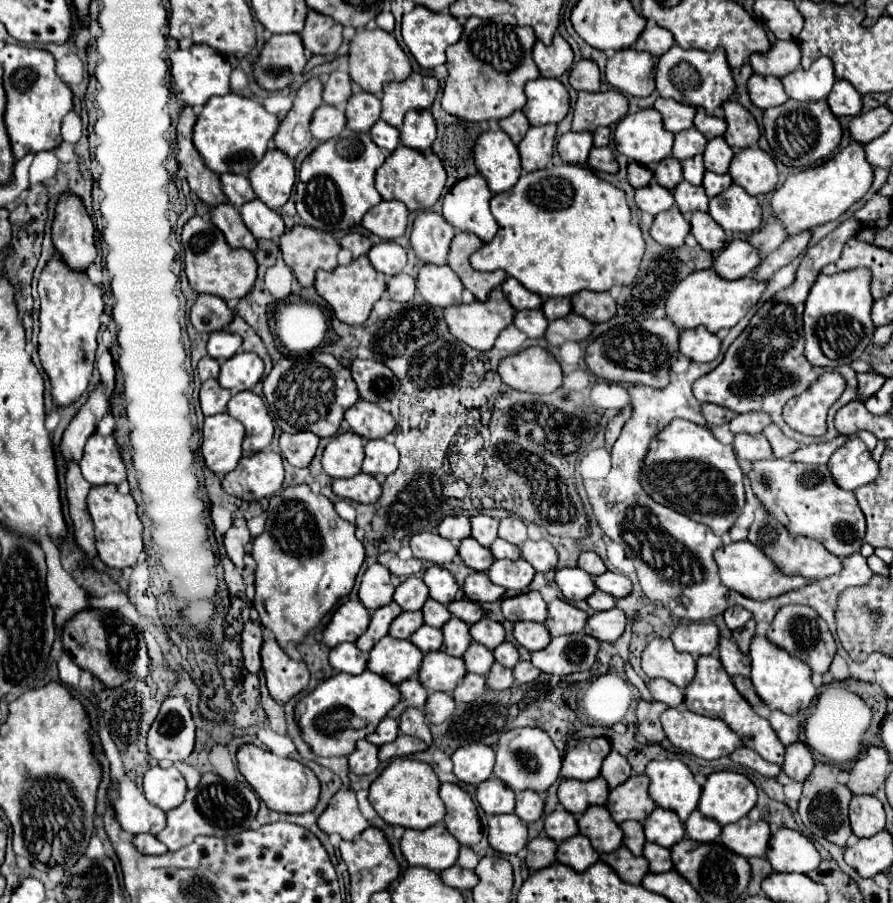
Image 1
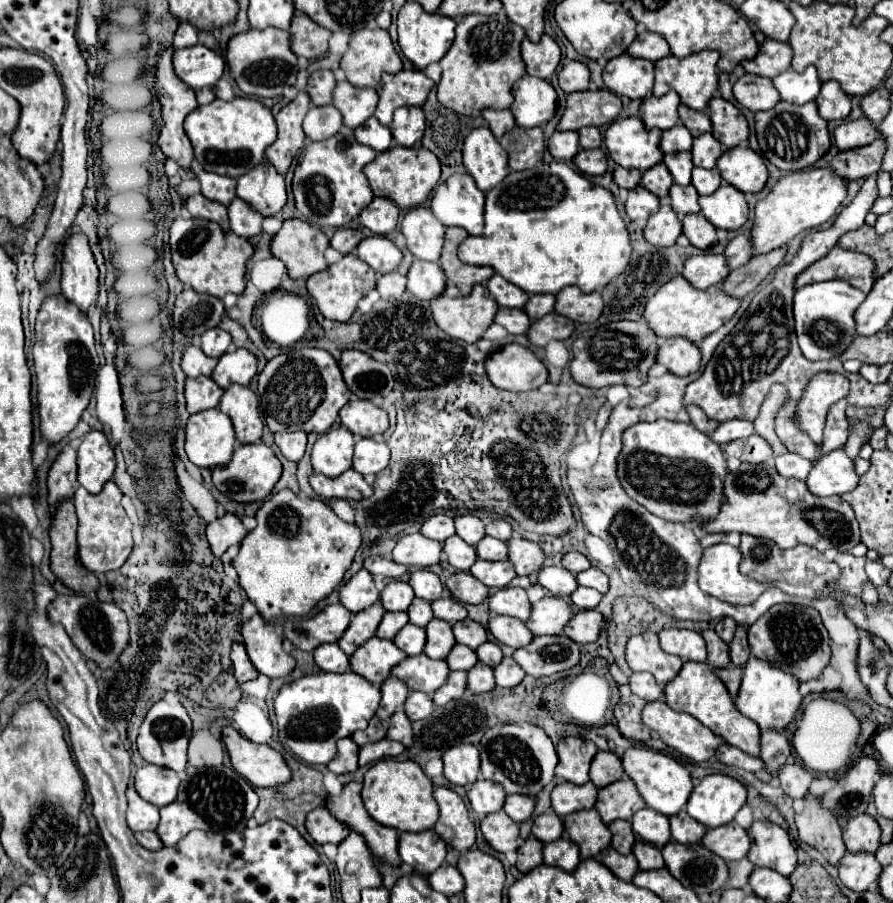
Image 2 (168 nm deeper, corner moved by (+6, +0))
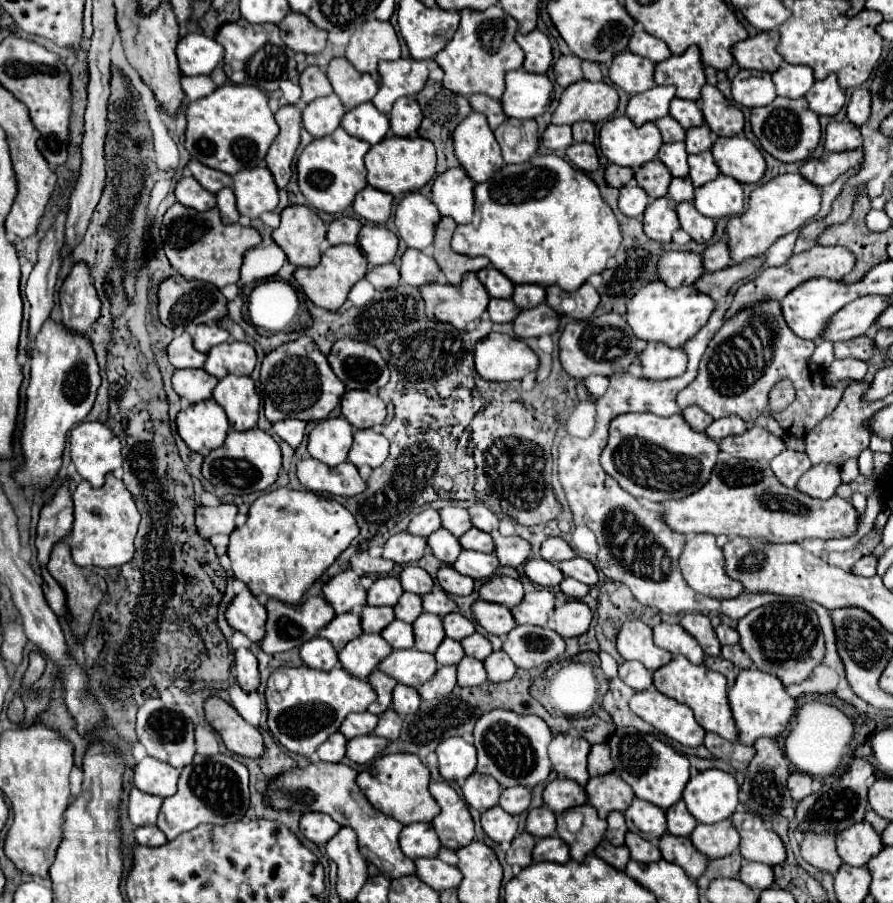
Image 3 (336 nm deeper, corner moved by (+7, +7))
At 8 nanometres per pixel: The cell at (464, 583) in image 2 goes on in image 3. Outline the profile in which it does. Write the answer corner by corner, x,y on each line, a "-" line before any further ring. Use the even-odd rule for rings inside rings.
442,565
436,573
436,579
448,595
470,595
474,591
474,581
466,575
460,575
450,565

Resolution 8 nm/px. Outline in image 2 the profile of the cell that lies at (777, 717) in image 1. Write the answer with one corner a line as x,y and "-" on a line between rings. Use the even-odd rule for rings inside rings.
769,728
761,734
761,760
767,764
767,770
771,774
777,774
777,770
787,762
791,756
791,742
785,736
783,730

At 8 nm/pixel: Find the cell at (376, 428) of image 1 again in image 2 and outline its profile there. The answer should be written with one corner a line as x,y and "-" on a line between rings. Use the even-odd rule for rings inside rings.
359,398
349,400
339,412
339,418
347,430
351,430
355,436
361,438
383,434
389,428
387,412
377,408
369,400
359,400

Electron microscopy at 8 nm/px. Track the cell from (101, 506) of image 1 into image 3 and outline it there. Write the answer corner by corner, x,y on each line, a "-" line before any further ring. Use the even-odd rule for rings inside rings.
112,473
106,475
106,483
100,489
92,489
86,481
80,481
74,499
74,525
68,535
68,545
72,549
74,563
80,567
118,567
132,559
134,537
140,523
140,513
134,505
130,491

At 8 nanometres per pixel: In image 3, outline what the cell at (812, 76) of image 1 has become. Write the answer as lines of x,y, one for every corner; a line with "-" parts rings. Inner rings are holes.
782,63
776,73
772,73
772,81
776,85
776,93
788,99
800,99
814,85
814,73
804,65

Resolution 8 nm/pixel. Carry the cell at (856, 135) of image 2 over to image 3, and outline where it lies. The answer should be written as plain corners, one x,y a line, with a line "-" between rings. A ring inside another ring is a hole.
832,121
826,127
826,137
824,137
824,149
830,153
842,153
850,149
860,149
862,145
862,135
858,133
856,125
850,125
848,121

